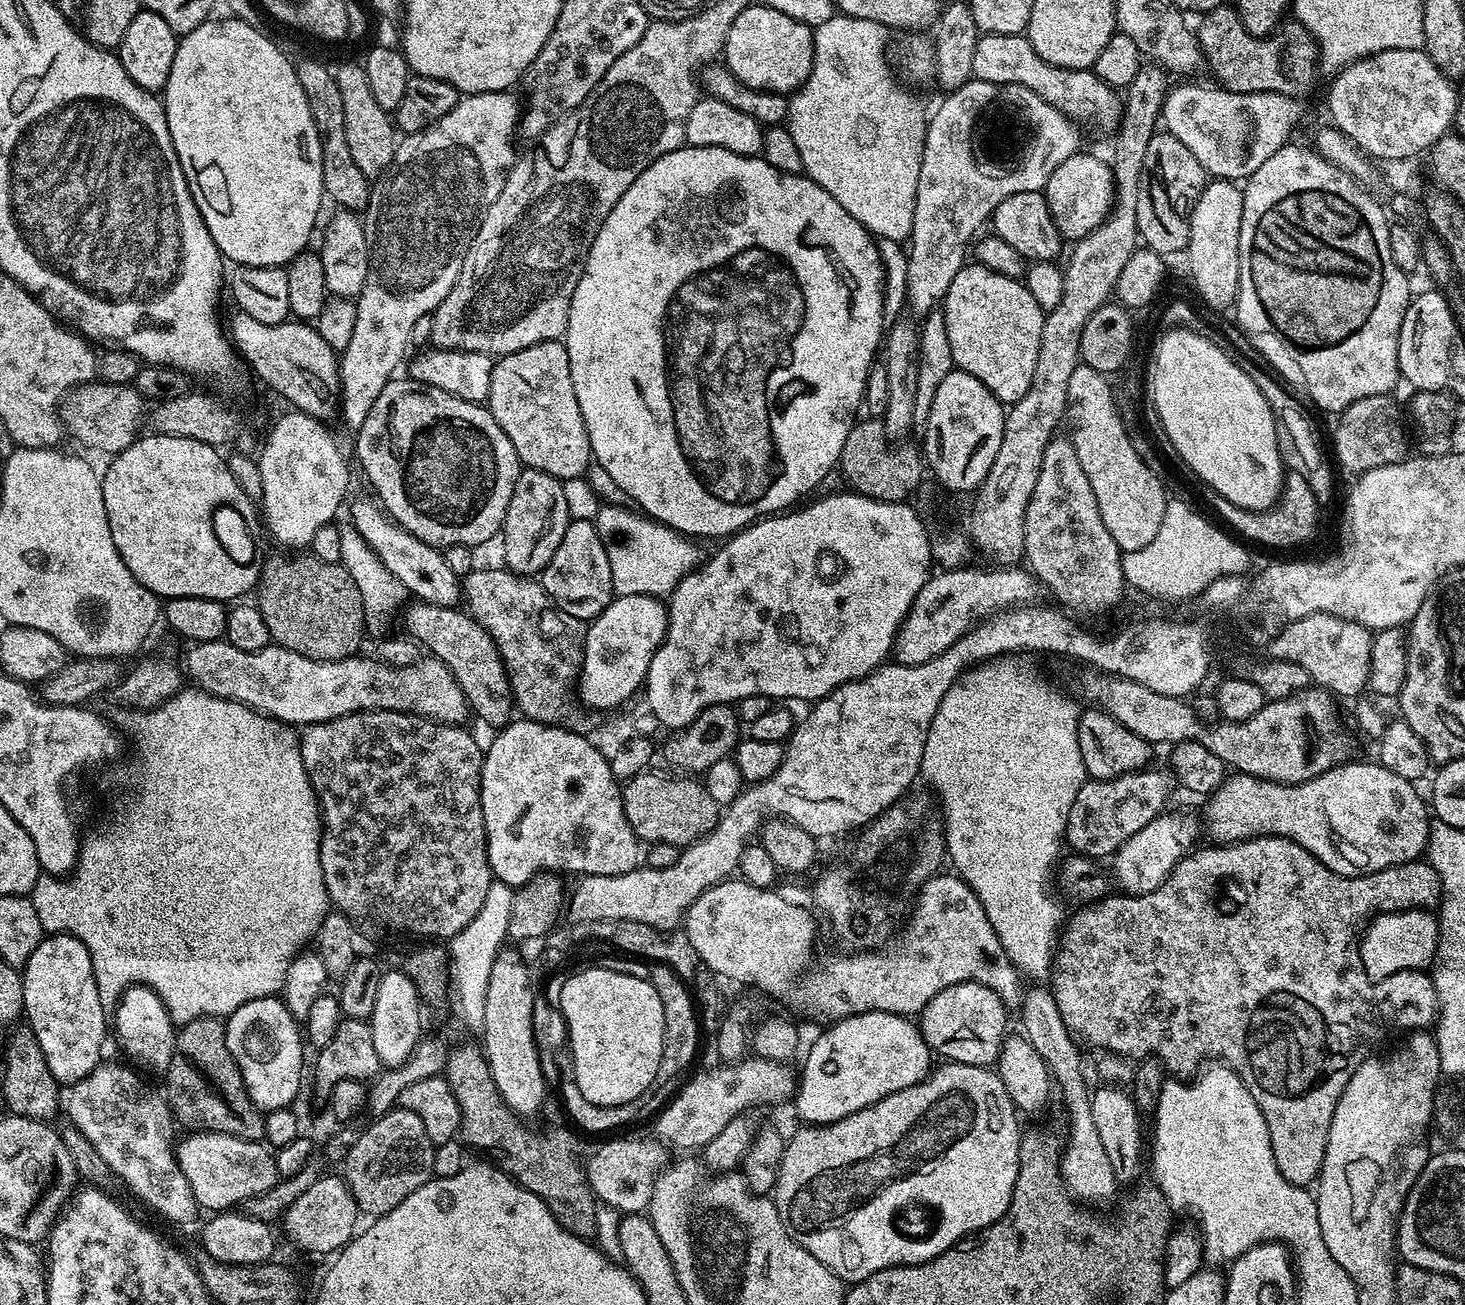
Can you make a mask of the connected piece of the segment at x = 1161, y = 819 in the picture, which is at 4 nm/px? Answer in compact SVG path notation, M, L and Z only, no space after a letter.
M1171 810L1161 812L1154 818L1154 822L1142 826L1142 830L1138 830L1138 834L1134 834L1134 838L1127 840L1114 854L1111 871L1114 873L1115 883L1119 887L1121 884L1124 887L1121 889L1129 896L1141 896L1158 890L1158 886L1166 882L1182 857L1193 851L1200 832L1202 836L1201 821L1197 817L1195 820L1190 813Z

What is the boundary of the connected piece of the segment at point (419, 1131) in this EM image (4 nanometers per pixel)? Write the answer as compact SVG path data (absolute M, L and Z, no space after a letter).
M397 1106L371 1122L368 1129L365 1127L361 1131L358 1142L350 1146L342 1165L342 1175L352 1189L361 1213L375 1218L394 1210L398 1202L410 1198L414 1190L433 1179L436 1145L430 1134L426 1134L422 1118L412 1110Z

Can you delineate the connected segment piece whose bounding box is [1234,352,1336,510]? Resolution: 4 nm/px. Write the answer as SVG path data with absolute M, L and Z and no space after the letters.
M1236 352L1234 359L1236 365L1250 378L1250 382L1254 382L1254 386L1258 386L1258 390L1262 390L1262 394L1270 406L1274 426L1276 427L1278 450L1285 462L1287 471L1297 471L1298 474L1302 474L1306 478L1306 483L1310 486L1310 490L1313 491L1319 507L1326 510L1331 506L1332 499L1336 496L1336 480L1332 477L1334 464L1329 453L1328 456L1324 453L1324 444L1320 441L1320 432L1316 429L1316 424L1312 421L1311 414L1304 409L1305 401L1299 395L1297 395L1298 397L1291 396L1287 392L1289 389L1260 360L1251 360L1242 352Z

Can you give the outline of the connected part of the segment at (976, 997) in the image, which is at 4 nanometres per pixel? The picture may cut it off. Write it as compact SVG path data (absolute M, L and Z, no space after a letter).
M958 982L954 986L946 986L918 1014L918 1027L922 1038L928 1043L929 1049L937 1057L954 1064L973 1064L979 1068L987 1068L995 1065L999 1059L999 1047L1003 1043L1006 1034L1004 1027L1008 1024L1009 1009L1005 1008L1003 1002L990 990L990 986L982 986L978 982Z

